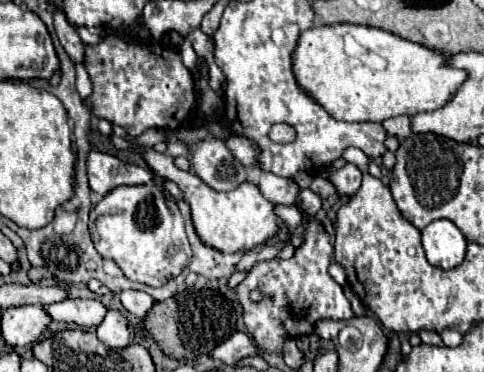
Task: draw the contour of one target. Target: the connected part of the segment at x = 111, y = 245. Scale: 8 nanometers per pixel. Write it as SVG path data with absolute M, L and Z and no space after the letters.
M153 185L115 187L89 215L93 245L103 259L115 261L129 281L161 287L177 277L191 261L191 247L185 235L183 217L173 199L165 199Z

